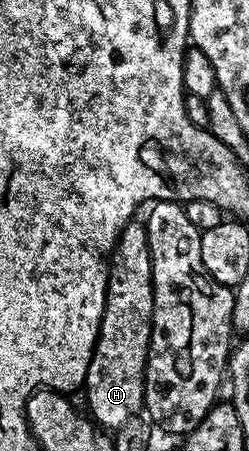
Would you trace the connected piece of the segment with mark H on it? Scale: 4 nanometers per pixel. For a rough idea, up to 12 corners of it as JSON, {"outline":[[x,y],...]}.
{"outline":[[148,228],[121,230],[82,394],[114,432],[144,410]]}

